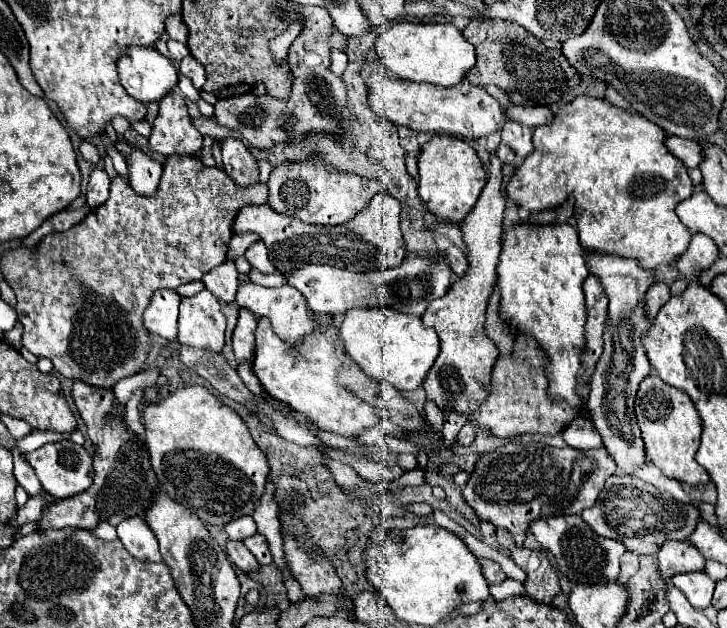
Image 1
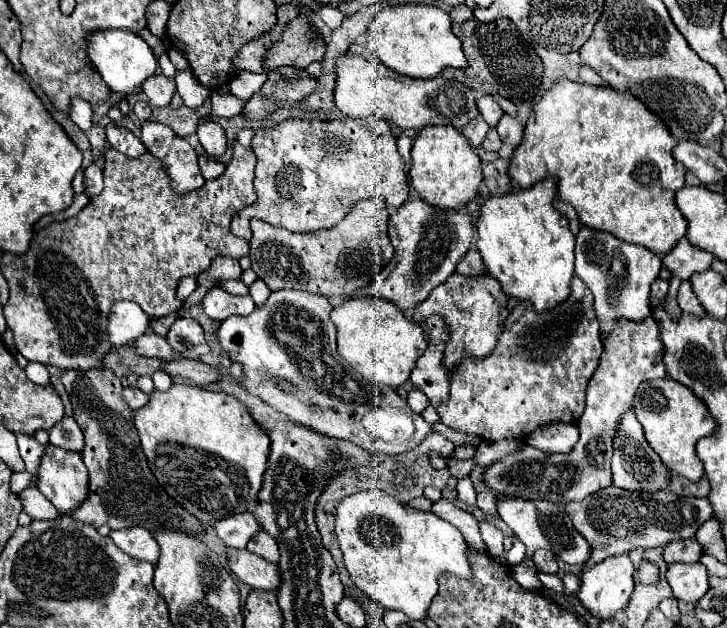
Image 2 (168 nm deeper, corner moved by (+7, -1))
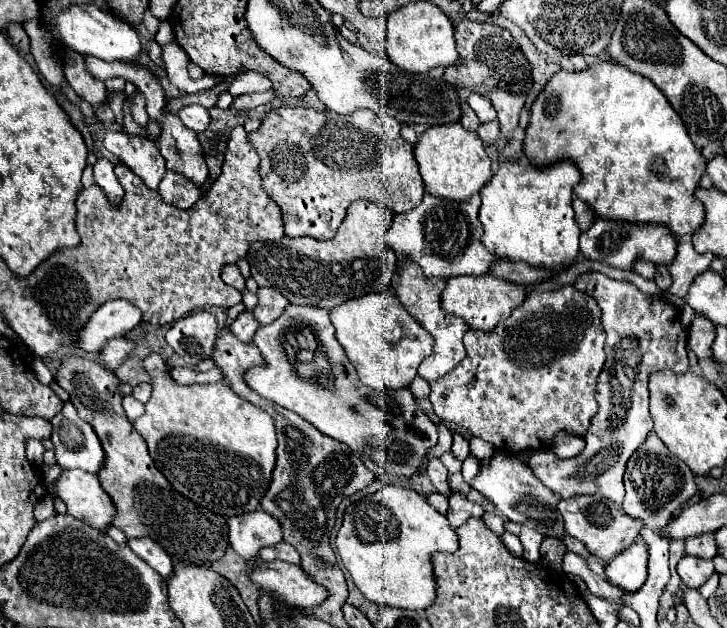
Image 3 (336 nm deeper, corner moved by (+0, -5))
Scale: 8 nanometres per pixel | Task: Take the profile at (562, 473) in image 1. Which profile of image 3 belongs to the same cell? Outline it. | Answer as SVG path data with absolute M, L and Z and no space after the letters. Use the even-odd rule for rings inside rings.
M587 272L577 278L575 288L593 296L603 310L601 324L607 334L607 362L597 380L599 410L591 418L591 426L585 434L587 446L579 456L563 460L557 458L551 450L537 450L529 458L529 468L549 490L553 490L563 500L599 492L621 506L625 464L653 430L647 400L647 380L653 370L671 370L675 374L689 370L685 352L689 334L681 326L681 312L675 310L667 298L643 294L629 282L611 280L601 272Z

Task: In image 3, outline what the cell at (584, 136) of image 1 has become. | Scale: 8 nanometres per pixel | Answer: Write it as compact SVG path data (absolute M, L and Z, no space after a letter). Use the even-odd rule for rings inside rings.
M603 62L603 64L589 66L583 72L565 72L565 70L557 72L547 82L545 90L537 96L537 100L531 106L531 122L529 122L527 130L525 130L523 152L529 158L529 162L533 166L537 164L539 168L545 168L545 166L561 162L561 160L573 160L573 164L581 172L581 182L575 186L573 192L575 192L575 196L579 200L583 200L603 220L623 220L623 222L629 222L629 224L663 224L677 240L681 240L683 236L691 236L703 224L705 208L695 198L695 188L699 184L699 178L705 174L705 158L703 158L703 154L693 146L693 142L689 140L689 134L685 132L685 124L681 124L681 118L673 112L673 108L669 108L669 102L665 100L665 96L661 96L659 88L653 88L653 84L649 80L645 80L641 74L629 72L627 68L621 68L619 64Z

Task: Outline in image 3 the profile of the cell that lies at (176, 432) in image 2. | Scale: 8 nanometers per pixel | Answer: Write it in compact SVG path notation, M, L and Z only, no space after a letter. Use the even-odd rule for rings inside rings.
M149 354L145 358L145 368L153 376L153 396L145 404L145 414L133 422L135 430L145 438L149 446L149 454L161 474L171 482L171 486L193 500L195 504L217 512L225 518L239 516L259 508L263 494L269 488L271 472L275 466L275 424L273 420L257 406L241 400L227 384L191 384L179 386L171 380L165 370L165 362L157 354Z

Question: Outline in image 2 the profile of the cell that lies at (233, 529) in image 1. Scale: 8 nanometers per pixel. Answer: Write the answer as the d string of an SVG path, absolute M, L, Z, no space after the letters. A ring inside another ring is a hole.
M250 512L222 518L214 524L214 528L226 546L238 548L238 550L246 548L250 538L254 538L262 530L258 520Z

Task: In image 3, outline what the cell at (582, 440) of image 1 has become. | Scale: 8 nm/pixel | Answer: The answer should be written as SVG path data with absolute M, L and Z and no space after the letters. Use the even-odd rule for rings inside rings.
M567 432L555 434L555 438L551 442L551 450L559 458L573 458L573 456L581 454L583 448L585 448L585 440L581 436L573 436L573 434L567 434Z

